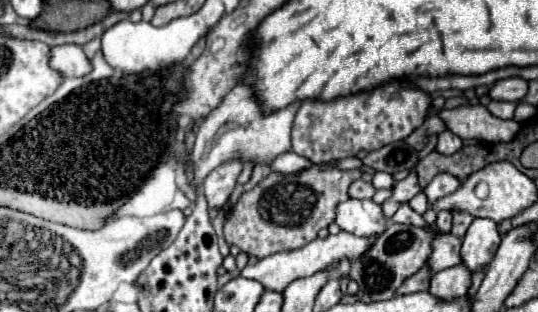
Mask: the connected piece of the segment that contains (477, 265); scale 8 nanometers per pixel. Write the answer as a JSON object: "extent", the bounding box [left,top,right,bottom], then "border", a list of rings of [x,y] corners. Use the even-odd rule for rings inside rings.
{"extent":[461,218,501,272],"border":[[[475,218],[463,238],[461,262],[471,272],[483,270],[495,256],[499,242],[501,236],[497,234],[497,224],[489,222],[487,218]]]}

